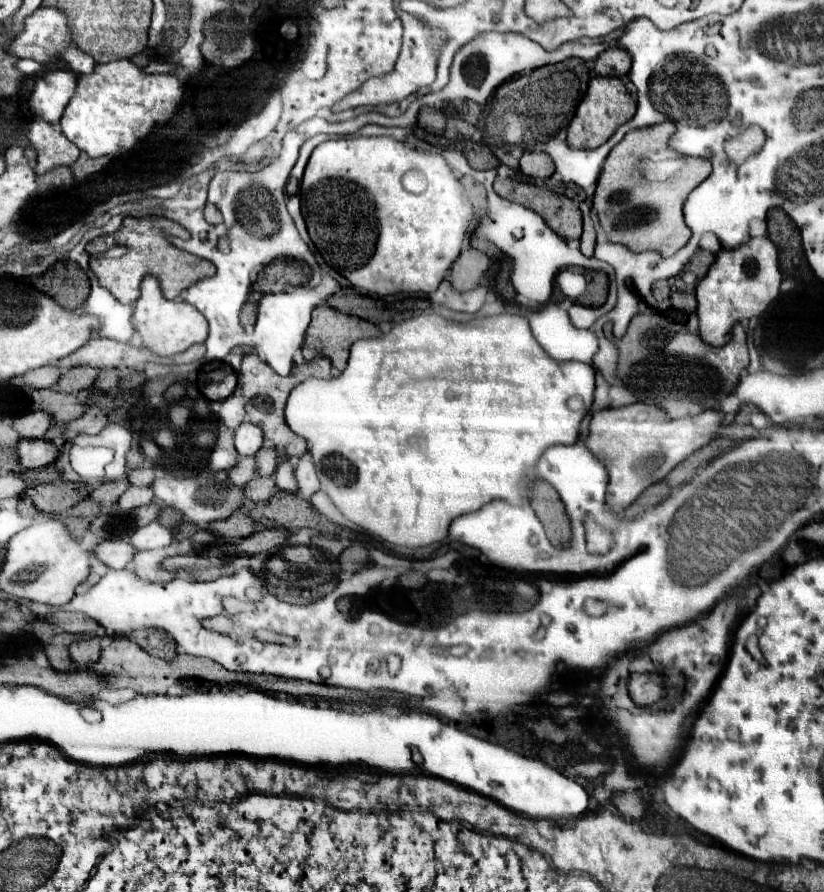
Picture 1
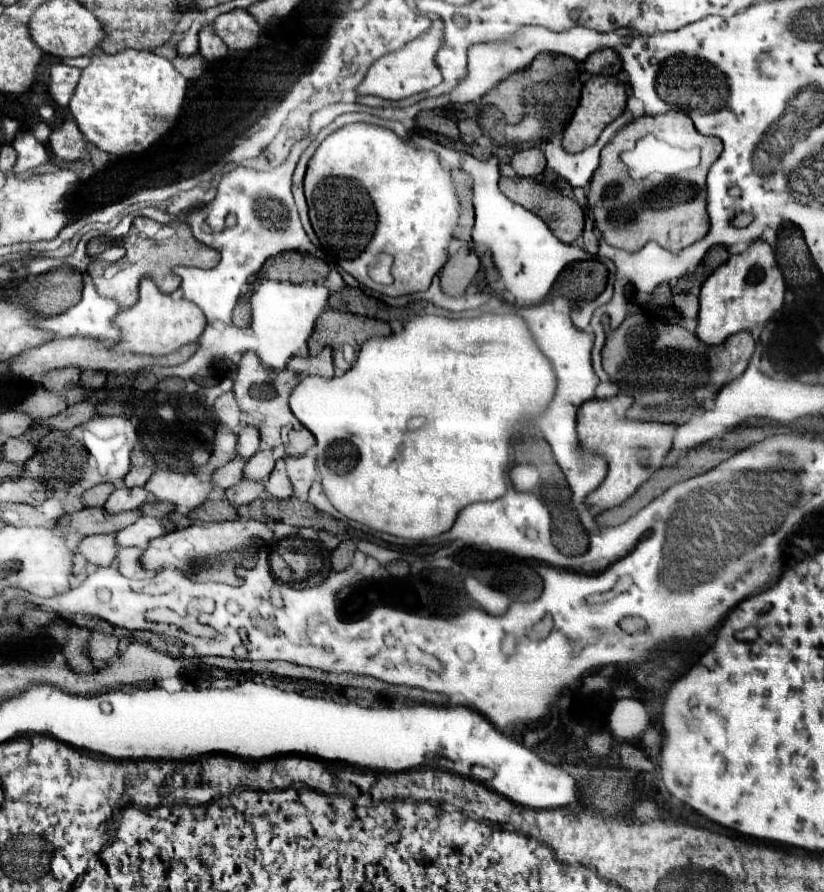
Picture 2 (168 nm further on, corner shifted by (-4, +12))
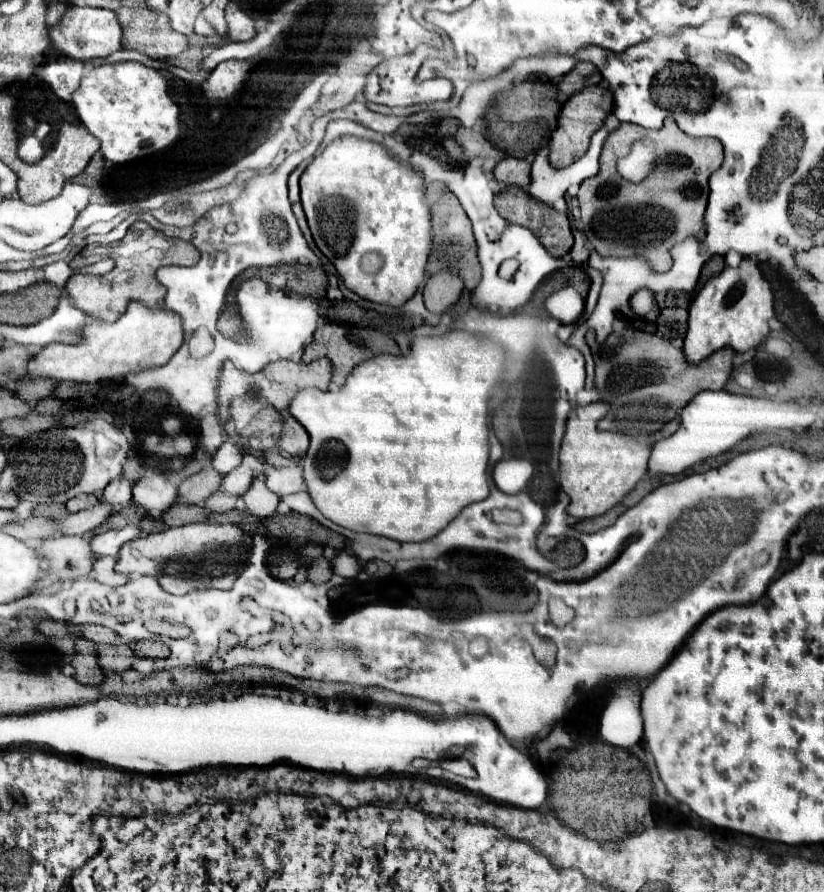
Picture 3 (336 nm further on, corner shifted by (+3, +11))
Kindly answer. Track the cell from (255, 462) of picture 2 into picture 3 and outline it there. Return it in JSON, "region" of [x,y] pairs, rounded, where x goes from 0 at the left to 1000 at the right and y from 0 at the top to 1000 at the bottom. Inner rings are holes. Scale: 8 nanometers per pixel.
{"region":[[[290,524],[290,526],[273,533],[268,548],[275,553],[283,553],[283,555],[295,555],[302,548],[305,539],[307,539],[307,526],[300,528],[300,526]]]}

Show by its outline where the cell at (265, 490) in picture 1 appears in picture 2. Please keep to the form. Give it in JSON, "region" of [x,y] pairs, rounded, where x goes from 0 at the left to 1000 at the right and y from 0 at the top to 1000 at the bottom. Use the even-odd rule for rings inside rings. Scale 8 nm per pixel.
{"region":[[[294,538],[294,540],[289,540],[286,545],[277,547],[277,549],[272,552],[272,558],[274,558],[282,567],[294,567],[294,565],[308,563],[318,552],[320,552],[320,543],[318,543],[318,540]]]}

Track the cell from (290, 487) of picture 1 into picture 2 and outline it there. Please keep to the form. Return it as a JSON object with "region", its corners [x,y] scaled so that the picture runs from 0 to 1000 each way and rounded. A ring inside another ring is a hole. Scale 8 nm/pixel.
{"region":[[[345,516],[335,518],[335,522],[333,522],[328,536],[323,538],[320,547],[330,558],[337,558],[337,561],[347,561],[347,558],[354,556],[352,538],[347,538],[347,520],[345,520]]]}

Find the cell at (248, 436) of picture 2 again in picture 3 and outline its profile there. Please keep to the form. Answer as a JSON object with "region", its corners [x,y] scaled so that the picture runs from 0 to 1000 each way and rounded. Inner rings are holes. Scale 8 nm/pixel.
{"region":[[[273,494],[266,503],[263,503],[263,508],[258,510],[258,526],[261,528],[266,528],[268,533],[275,533],[278,528],[283,528],[290,519],[292,519],[292,515],[295,515],[295,506],[292,506],[292,501],[288,499],[288,497],[283,497],[283,494]]]}

